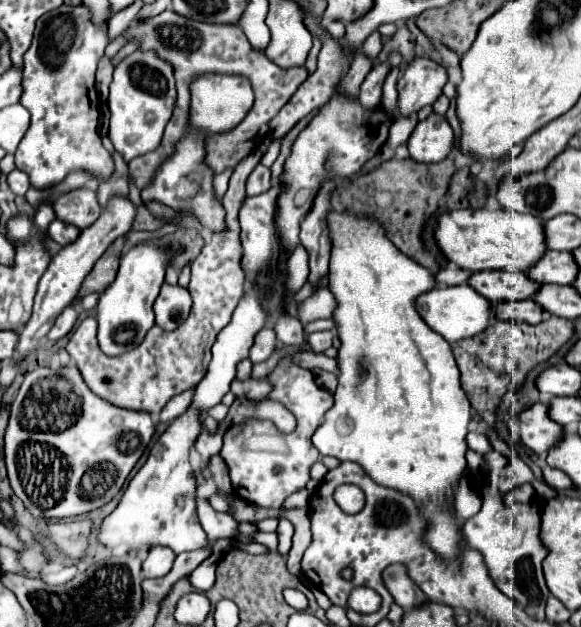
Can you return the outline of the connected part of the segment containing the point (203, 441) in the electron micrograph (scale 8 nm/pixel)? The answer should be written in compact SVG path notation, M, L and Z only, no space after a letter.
M225 421L218 423L216 432L208 432L206 426L202 428L198 440L196 440L196 450L202 454L202 474L204 478L210 478L210 474L206 472L206 464L208 464L208 458L212 454L218 454L220 452L220 446L222 446L222 436L224 436L227 430Z

